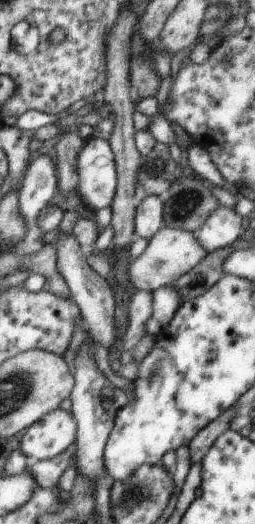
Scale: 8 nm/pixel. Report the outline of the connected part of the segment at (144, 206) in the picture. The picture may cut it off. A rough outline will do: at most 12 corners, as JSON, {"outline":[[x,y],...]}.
{"outline":[[150,195],[136,205],[136,232],[150,239],[164,226],[164,203]]}

